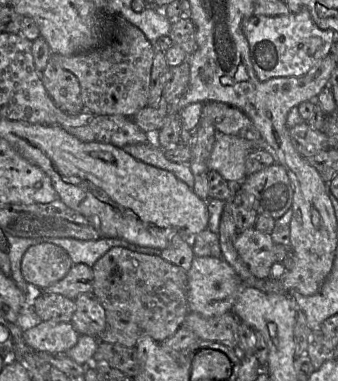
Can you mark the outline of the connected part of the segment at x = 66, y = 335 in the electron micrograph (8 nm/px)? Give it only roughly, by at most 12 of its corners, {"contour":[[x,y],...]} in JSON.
{"contour":[[42,321],[23,332],[35,351],[65,354],[80,337],[70,322]]}

